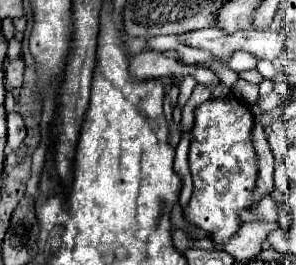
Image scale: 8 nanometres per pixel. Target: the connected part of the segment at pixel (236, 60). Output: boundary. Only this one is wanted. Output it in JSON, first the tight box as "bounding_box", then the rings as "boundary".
{"bounding_box":[219,51,257,73],"boundary":[[[235,51],[227,61],[219,61],[219,63],[233,69],[233,71],[237,71],[237,73],[241,73],[245,69],[255,69],[257,57],[253,57],[251,53],[245,53],[245,51]]]}

